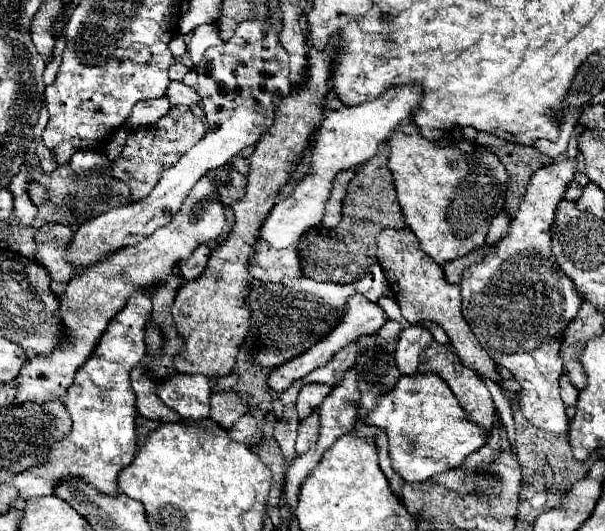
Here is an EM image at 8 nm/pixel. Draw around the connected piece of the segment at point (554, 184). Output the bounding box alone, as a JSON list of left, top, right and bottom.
[460,124,584,434]

